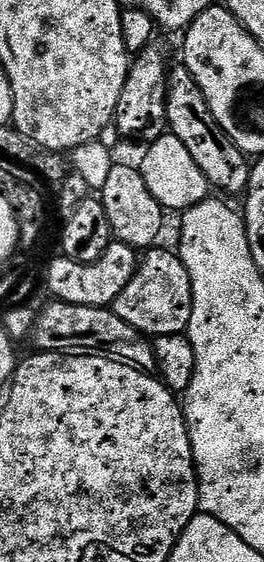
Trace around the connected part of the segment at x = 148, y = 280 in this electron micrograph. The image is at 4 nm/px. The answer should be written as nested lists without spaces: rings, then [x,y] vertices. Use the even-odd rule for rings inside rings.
[[[152,246],[142,253],[139,268],[133,274],[129,286],[117,294],[113,311],[121,322],[129,322],[148,338],[177,336],[186,333],[189,318],[193,314],[193,286],[189,270],[174,251]]]

